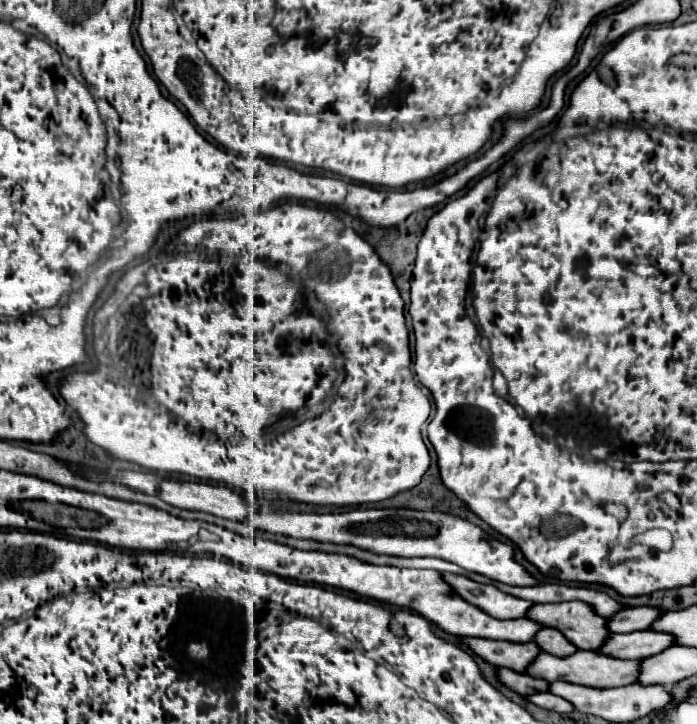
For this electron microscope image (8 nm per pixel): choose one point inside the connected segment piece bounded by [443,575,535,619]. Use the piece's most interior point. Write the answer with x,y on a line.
498,604

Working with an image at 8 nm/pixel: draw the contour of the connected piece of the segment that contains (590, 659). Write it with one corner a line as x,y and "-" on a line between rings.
579,649
577,653
569,657
555,657
549,653
541,653
533,667
529,667
529,675
545,679
547,683
553,681
567,681
567,683
577,683
577,685
587,685
587,687
599,687
599,689
609,689
609,687
623,687
631,685
637,681
641,671
641,661
625,661
625,659
615,659
599,651
583,651

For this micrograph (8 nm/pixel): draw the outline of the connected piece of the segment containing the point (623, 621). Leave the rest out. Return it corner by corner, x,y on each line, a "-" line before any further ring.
629,607
609,619
609,631
613,633
643,631
643,629
649,629
651,623
655,623
661,615
663,615
663,609
659,607

